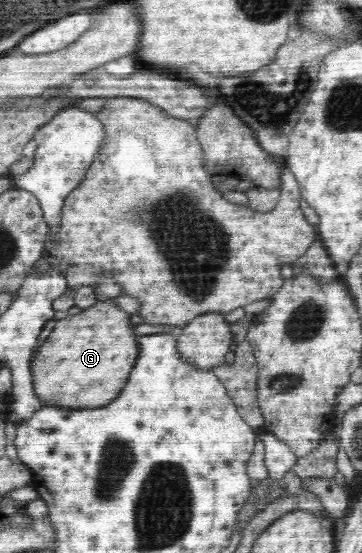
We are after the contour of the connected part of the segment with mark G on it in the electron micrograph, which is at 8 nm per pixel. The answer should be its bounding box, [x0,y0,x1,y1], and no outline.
[29,301,141,409]

